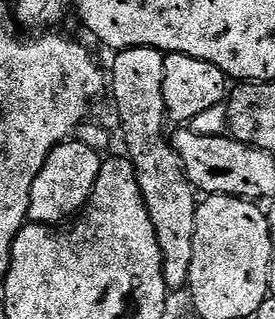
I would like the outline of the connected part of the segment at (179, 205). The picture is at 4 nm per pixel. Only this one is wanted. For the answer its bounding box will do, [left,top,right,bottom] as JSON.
[111,46,199,289]

